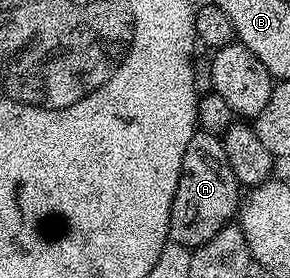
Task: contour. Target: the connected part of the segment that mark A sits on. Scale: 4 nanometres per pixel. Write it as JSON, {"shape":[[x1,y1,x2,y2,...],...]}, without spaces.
{"shape":[[197,129,190,144,186,144,186,156,182,156,182,172,178,176,178,188,170,212,169,239,189,248,206,244,214,232,237,217,241,201,242,186,230,168,221,139]]}

